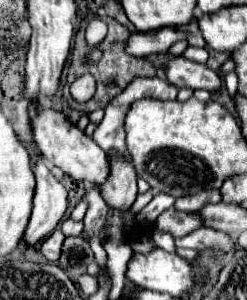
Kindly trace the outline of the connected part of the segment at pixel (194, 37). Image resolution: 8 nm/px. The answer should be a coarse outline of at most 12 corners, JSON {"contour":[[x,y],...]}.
{"contour":[[192,20],[185,26],[189,31],[189,46],[206,47],[197,22]]}

